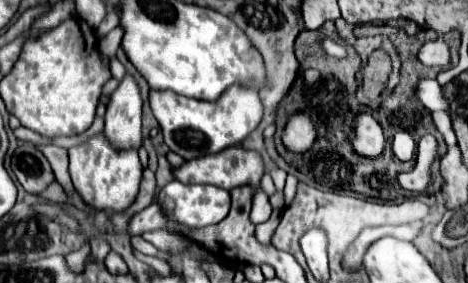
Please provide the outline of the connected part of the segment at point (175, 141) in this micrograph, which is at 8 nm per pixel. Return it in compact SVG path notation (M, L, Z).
M231 85L231 89L227 89L227 93L223 93L223 97L219 97L219 101L215 103L195 101L189 97L179 97L177 93L163 93L151 89L149 103L155 119L159 121L165 143L185 161L239 145L259 125L263 115L263 105L257 91L243 89L243 85Z

